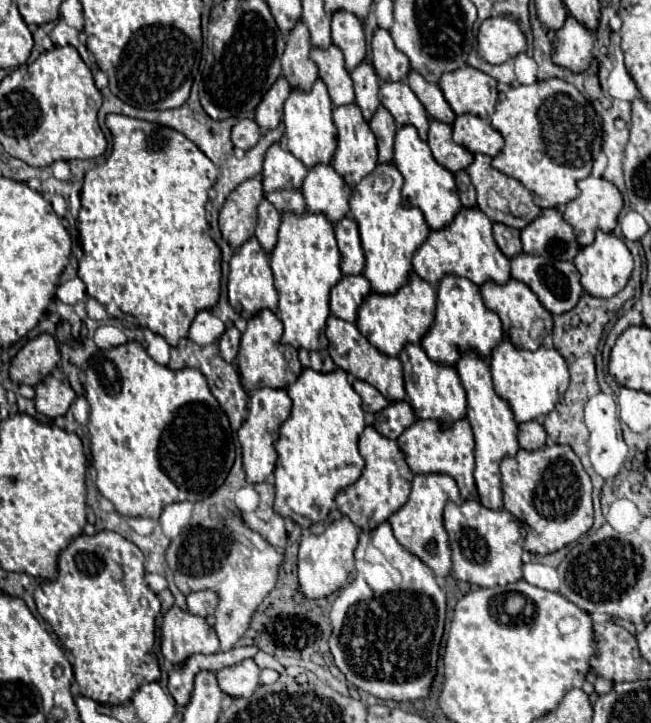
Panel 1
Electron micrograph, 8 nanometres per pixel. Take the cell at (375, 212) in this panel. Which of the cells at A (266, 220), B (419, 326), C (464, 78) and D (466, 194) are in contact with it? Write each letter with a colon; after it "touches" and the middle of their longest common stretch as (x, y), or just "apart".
A: apart
B: touches (396, 290)
C: apart
D: apart

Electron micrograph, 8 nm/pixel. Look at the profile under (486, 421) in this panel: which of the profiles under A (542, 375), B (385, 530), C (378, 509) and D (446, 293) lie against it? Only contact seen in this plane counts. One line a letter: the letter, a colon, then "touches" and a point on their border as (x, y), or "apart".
A: touches (499, 394)
B: apart
C: apart
D: touches (475, 350)

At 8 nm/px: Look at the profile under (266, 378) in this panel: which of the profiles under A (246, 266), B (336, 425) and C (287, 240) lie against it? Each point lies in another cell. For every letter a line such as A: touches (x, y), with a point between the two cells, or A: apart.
A: touches (260, 310)
B: touches (295, 379)
C: touches (282, 333)

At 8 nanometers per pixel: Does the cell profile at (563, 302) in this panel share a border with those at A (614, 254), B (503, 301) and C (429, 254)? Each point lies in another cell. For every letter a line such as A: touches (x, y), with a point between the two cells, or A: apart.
A: touches (579, 276)
B: touches (533, 292)
C: touches (510, 267)

